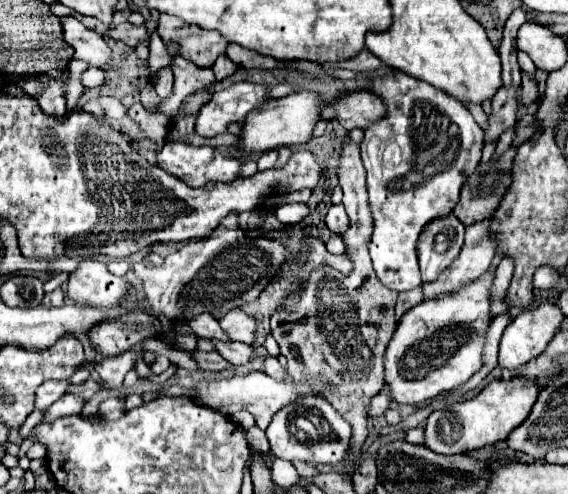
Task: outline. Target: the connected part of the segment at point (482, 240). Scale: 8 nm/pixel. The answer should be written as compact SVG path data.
M491 218L467 228L465 244L459 258L435 282L423 284L423 300L435 300L441 294L459 292L465 284L475 282L493 262L495 240L489 234Z

